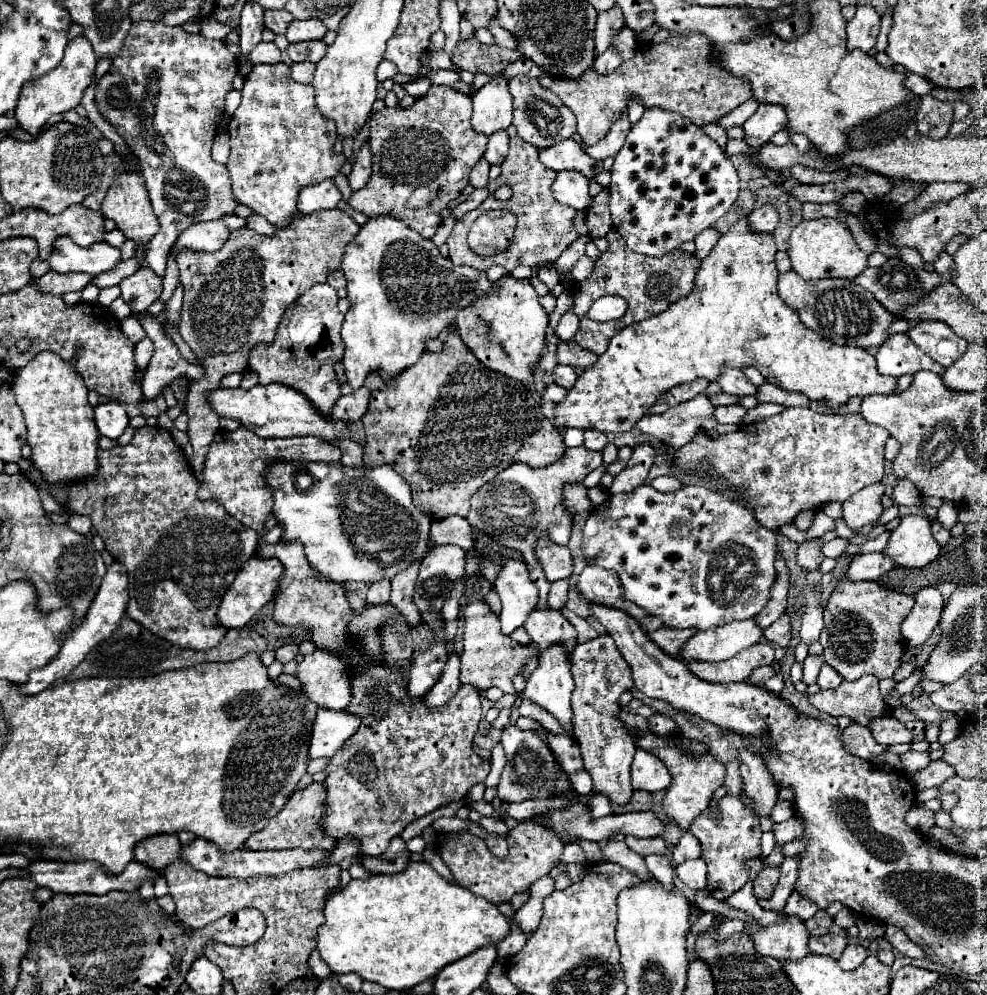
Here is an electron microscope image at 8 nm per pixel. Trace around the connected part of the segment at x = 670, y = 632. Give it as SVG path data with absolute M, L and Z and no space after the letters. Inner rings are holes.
M663 626L659 630L655 630L649 638L667 654L671 656L679 656L683 646L687 644L687 640L691 638L691 634L695 634L697 630L695 628L669 628L669 626Z

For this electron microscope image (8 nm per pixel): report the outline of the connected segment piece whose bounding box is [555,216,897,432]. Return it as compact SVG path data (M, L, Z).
M749 216L739 218L713 246L711 254L701 262L695 274L695 288L683 300L671 304L665 312L625 326L609 342L609 348L599 356L597 364L587 368L567 398L557 404L557 424L573 428L593 428L599 432L625 432L631 430L639 418L643 418L647 406L651 406L663 392L675 384L691 382L699 376L713 382L719 376L719 366L755 366L765 380L777 384L783 390L803 392L807 398L819 402L825 400L829 406L845 404L851 396L871 394L893 394L897 378L881 376L877 372L875 358L867 350L855 346L831 344L811 328L803 326L797 310L791 310L777 294L777 266L775 266L775 240L771 234L755 232L749 226Z

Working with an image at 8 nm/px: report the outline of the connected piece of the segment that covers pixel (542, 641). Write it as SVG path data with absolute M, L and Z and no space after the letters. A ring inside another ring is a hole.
M535 608L531 610L531 614L525 620L527 634L531 636L531 640L545 650L551 644L565 644L569 652L573 652L575 648L575 628L563 618L563 614L559 610L553 608Z

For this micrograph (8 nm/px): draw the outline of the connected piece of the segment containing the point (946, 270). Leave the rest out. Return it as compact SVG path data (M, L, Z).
M941 252L941 254L937 256L937 260L933 262L933 266L935 266L935 270L937 270L937 272L941 272L941 274L943 274L943 280L947 282L947 280L949 280L949 278L947 278L947 274L951 274L951 270L953 270L951 256L949 256L947 252Z

